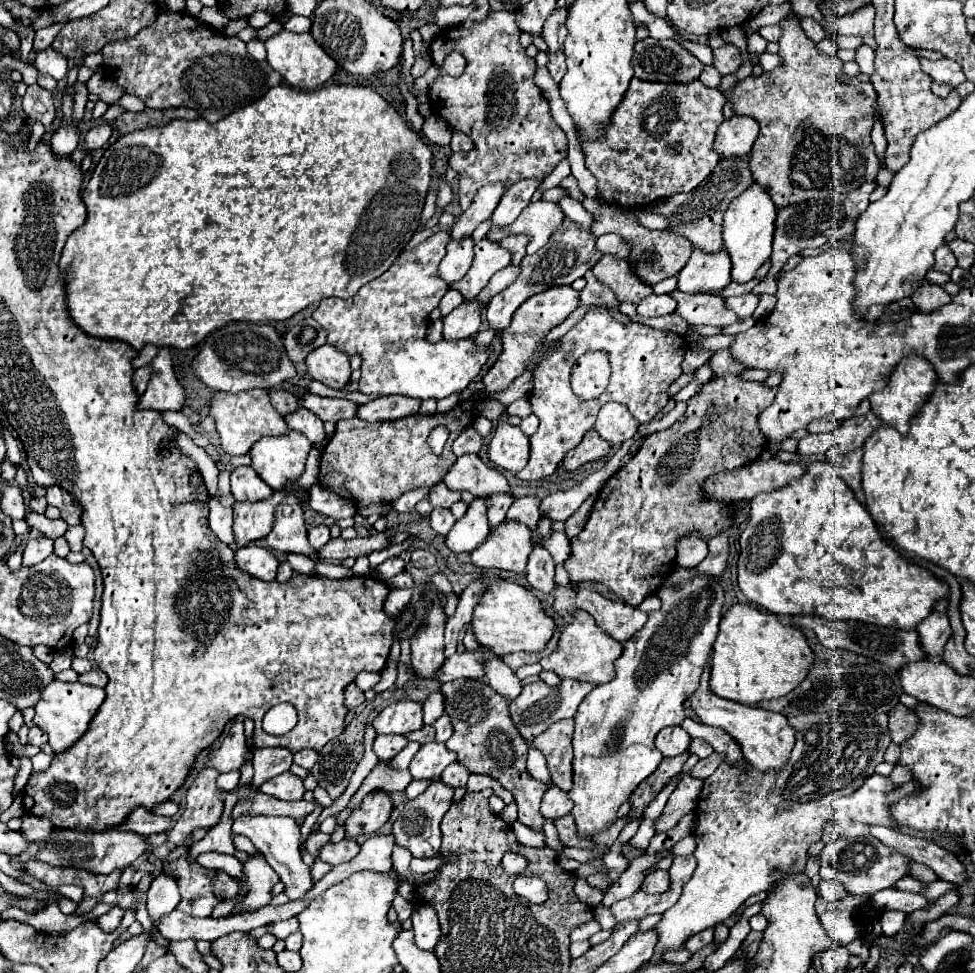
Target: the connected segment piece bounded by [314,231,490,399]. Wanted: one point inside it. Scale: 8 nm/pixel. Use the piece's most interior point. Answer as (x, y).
(385, 322)

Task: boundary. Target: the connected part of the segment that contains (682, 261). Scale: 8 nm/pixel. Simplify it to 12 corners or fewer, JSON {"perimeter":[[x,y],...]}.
{"perimeter":[[571,174],[561,181],[594,215],[596,237],[618,233],[644,283],[678,275],[692,243],[648,231],[630,211],[582,196]]}

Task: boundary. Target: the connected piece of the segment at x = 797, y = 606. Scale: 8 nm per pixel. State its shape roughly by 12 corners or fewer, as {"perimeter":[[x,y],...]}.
{"perimeter":[[832,463],[750,501],[738,587],[774,615],[916,629],[948,585]]}

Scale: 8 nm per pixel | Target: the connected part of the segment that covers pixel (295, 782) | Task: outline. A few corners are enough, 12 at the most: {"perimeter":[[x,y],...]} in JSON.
{"perimeter":[[292,773],[266,781],[260,791],[282,801],[298,801],[306,793]]}

